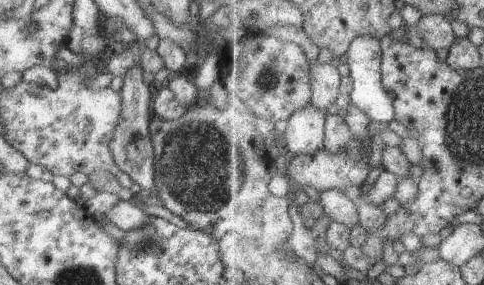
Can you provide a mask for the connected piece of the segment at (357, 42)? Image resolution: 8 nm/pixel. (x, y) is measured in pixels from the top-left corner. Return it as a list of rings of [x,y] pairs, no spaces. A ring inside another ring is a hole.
[[[374,36],[361,37],[354,40],[348,49],[349,76],[354,79],[355,88],[350,94],[352,103],[361,107],[378,126],[395,126],[397,107],[394,98],[386,89],[383,81],[383,59],[385,56],[381,39]]]

